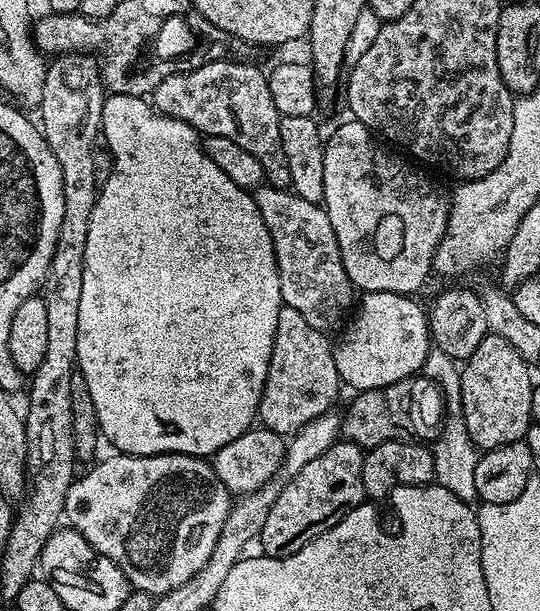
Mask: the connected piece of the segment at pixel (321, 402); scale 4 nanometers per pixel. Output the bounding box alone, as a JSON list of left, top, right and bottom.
[257,304,340,435]

